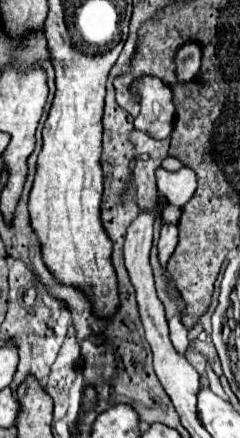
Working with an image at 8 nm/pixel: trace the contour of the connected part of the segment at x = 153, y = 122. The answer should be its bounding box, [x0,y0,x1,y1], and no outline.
[135,76,175,140]

